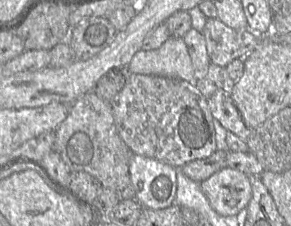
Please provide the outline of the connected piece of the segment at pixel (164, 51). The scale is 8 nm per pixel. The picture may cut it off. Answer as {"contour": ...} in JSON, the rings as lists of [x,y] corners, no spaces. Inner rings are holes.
{"contour":[[[169,37],[155,50],[140,49],[132,57],[128,68],[132,74],[195,82],[193,66],[183,38]]]}

